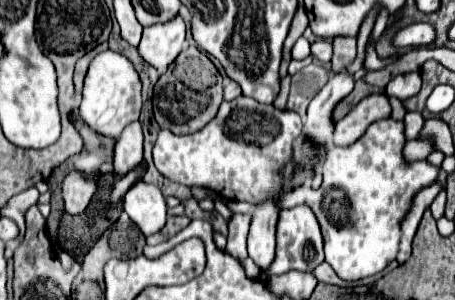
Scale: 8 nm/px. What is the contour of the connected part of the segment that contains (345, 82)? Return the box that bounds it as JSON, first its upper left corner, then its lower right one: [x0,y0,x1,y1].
[303,70,353,146]

